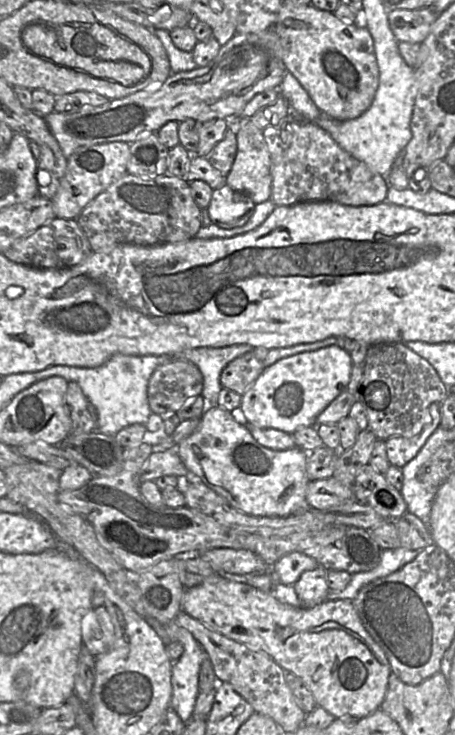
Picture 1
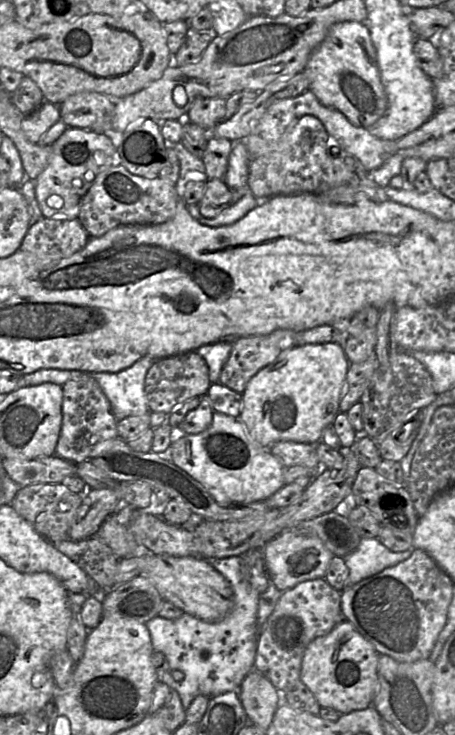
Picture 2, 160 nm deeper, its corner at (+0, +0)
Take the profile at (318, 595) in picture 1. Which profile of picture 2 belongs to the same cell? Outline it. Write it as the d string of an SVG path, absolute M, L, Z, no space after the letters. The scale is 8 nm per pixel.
M325 578L307 580L282 592L258 637L254 669L266 677L281 693L293 689L301 681L300 671L303 655L308 644L315 638L328 634L344 617L341 613L341 592L330 586Z

